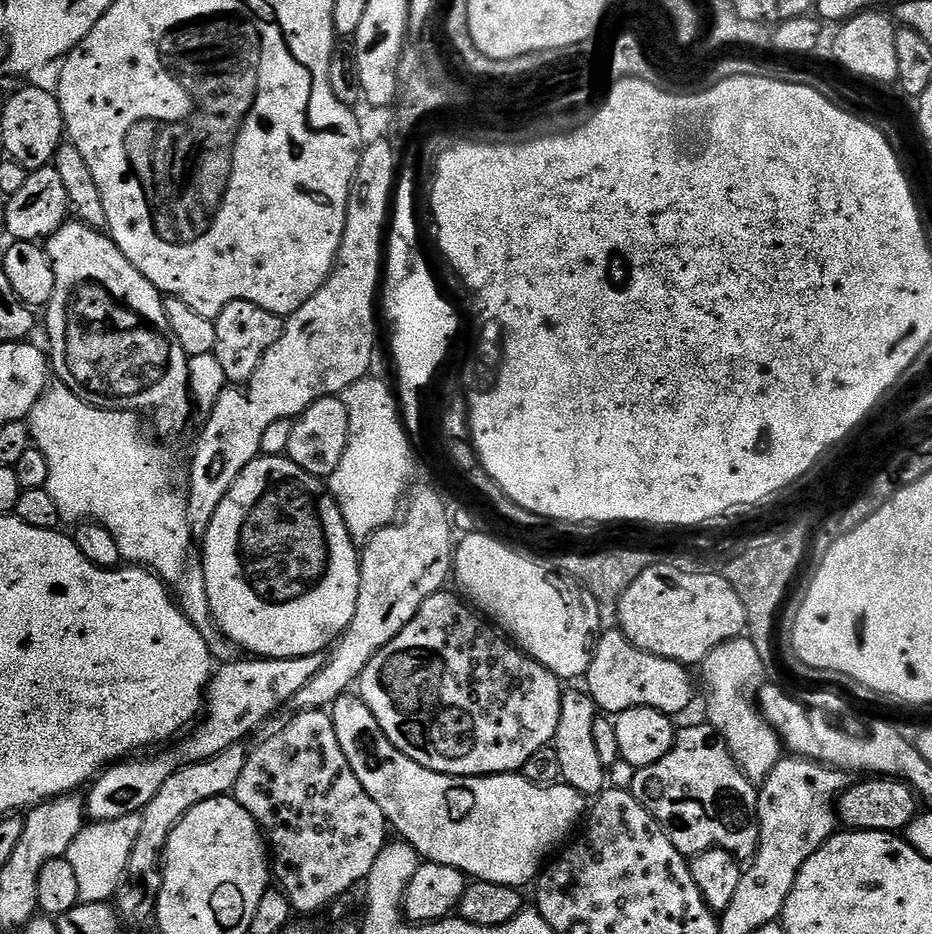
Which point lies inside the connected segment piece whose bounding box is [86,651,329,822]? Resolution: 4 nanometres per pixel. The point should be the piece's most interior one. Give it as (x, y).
(241, 694)

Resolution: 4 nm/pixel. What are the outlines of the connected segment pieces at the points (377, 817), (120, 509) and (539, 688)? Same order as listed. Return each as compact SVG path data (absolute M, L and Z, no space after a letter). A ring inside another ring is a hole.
M321 710L297 712L291 718L285 728L278 729L249 751L246 766L242 766L242 774L238 774L234 799L256 819L256 825L270 845L275 883L276 880L280 883L277 884L279 891L292 903L293 913L300 914L320 912L339 896L346 895L355 884L363 885L370 866L374 866L389 839L390 825L382 810L378 810L378 802L374 802L374 798L362 790L362 782L354 778L350 762L346 762L346 754L342 754L342 746L338 746L331 715Z
M52 386L38 398L34 410L26 418L26 423L30 431L32 431L34 447L44 455L46 462L50 466L47 490L50 498L54 498L54 506L58 506L61 521L68 522L68 520L72 520L71 522L79 522L81 520L96 520L102 526L106 526L106 530L110 530L110 534L114 534L114 542L118 542L121 561L127 562L132 566L147 568L150 572L155 572L165 584L173 589L196 588L196 590L202 590L206 586L204 565L199 555L192 556L194 537L192 535L192 527L188 521L188 497L185 489L182 487L181 473L179 476L172 469L172 456L162 445L151 444L140 433L140 420L141 417L135 412L122 412L115 408L96 408L93 404L88 404L82 398L75 396L70 389L63 386Z
M441 590L426 598L426 602L422 602L418 614L383 650L377 652L376 657L366 666L358 681L358 695L366 702L366 706L370 706L374 718L378 718L378 726L382 726L386 738L390 738L390 742L394 742L394 746L398 746L402 754L414 758L414 762L430 770L451 776L498 776L519 773L525 762L529 760L530 754L549 747L555 741L564 693L562 681L559 676L546 670L538 661L520 651L515 643L505 639L487 619L481 618L459 595L456 596L451 596L448 590Z

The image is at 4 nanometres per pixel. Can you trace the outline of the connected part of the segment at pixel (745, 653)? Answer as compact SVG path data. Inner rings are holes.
M737 638L722 642L702 665L704 684L708 687L707 723L718 730L726 742L730 754L749 780L762 782L774 770L782 758L782 745L779 736L760 715L754 693L765 683L764 668L766 661L758 654L750 638Z

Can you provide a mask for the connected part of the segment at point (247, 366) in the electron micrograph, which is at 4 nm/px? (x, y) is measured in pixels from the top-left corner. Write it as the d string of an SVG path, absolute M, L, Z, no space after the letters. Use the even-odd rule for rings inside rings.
M235 300L216 315L215 321L212 352L222 366L224 379L232 386L247 385L254 370L258 370L258 362L262 362L266 350L270 350L270 346L274 346L274 342L278 342L278 338L284 333L284 320L270 310L262 310L262 306L254 302Z

